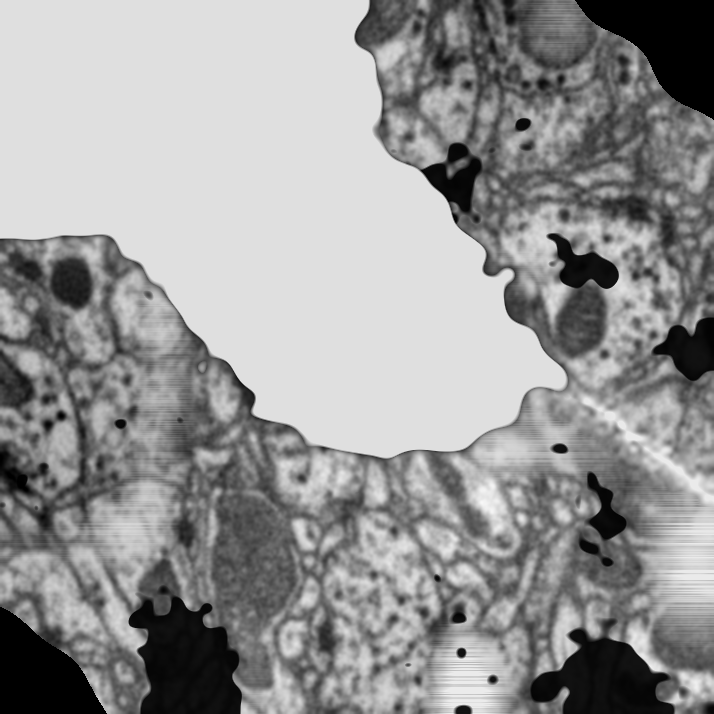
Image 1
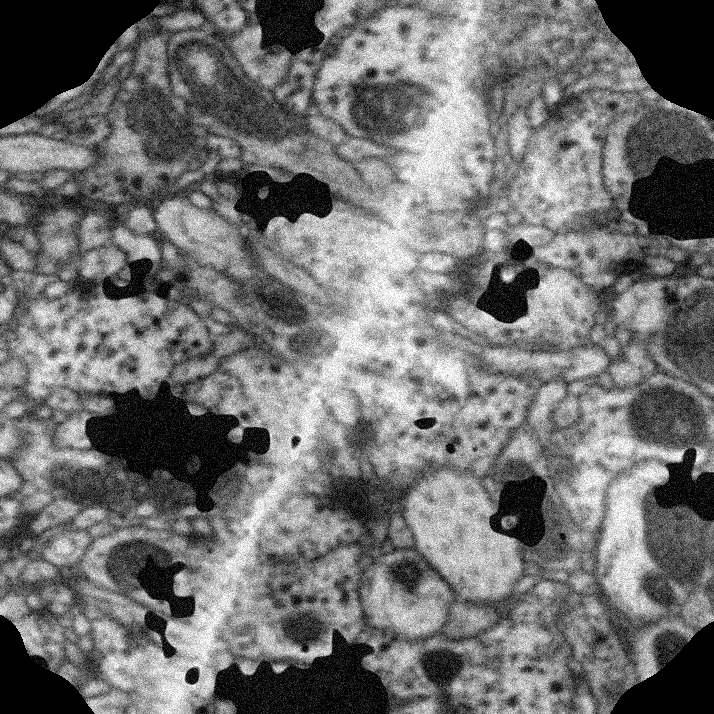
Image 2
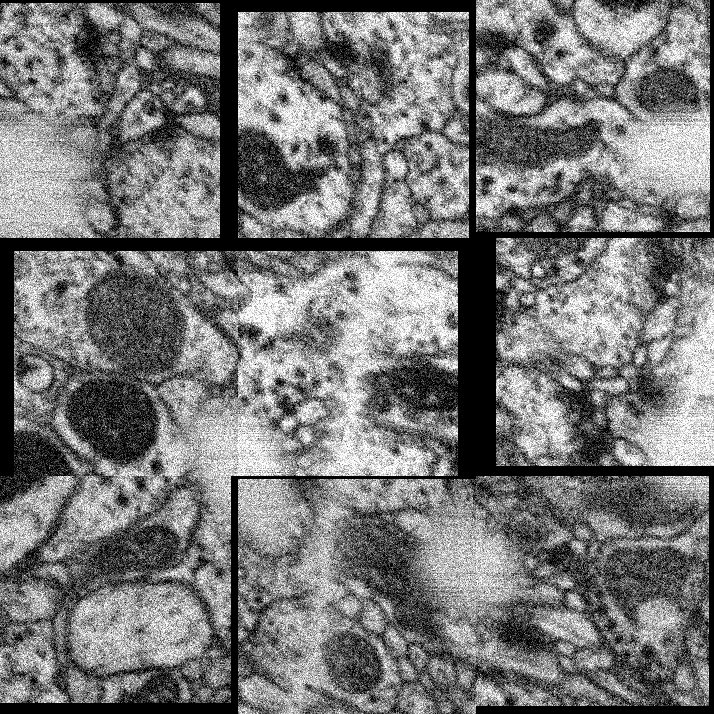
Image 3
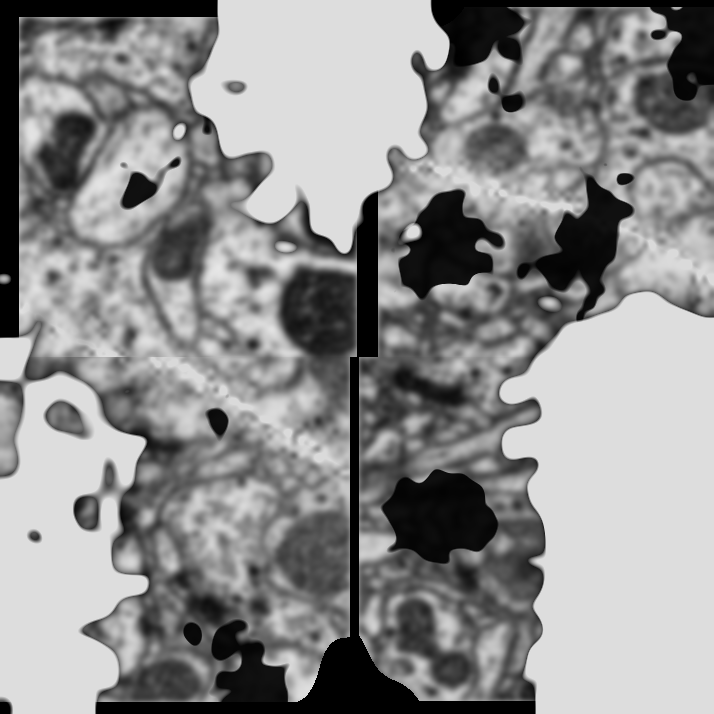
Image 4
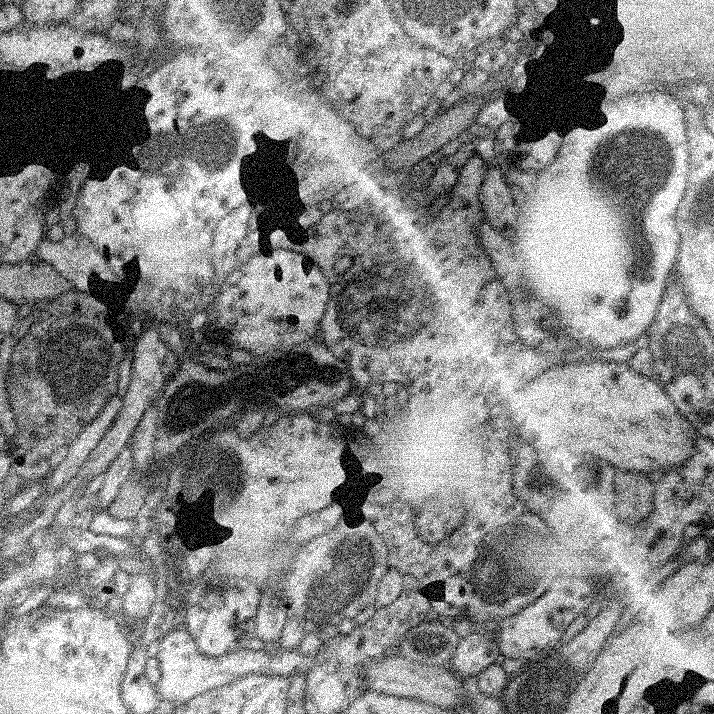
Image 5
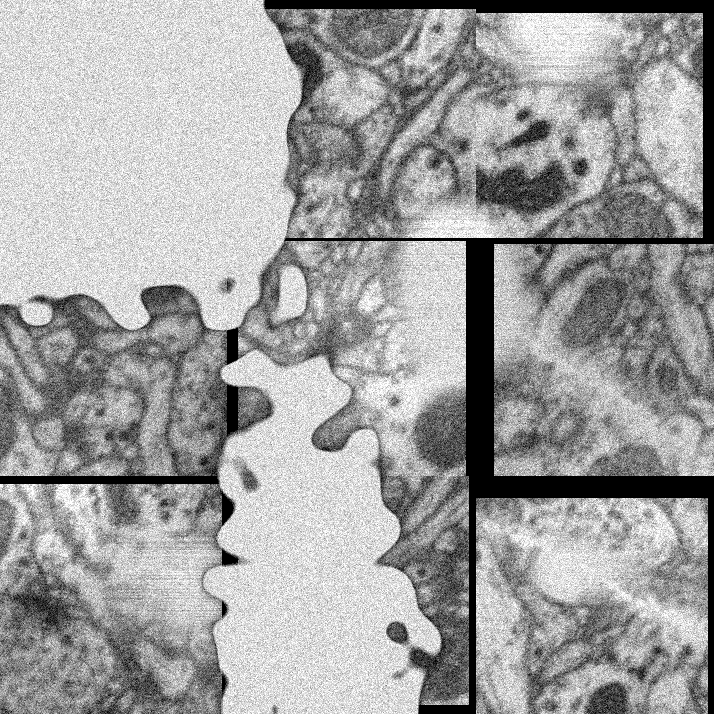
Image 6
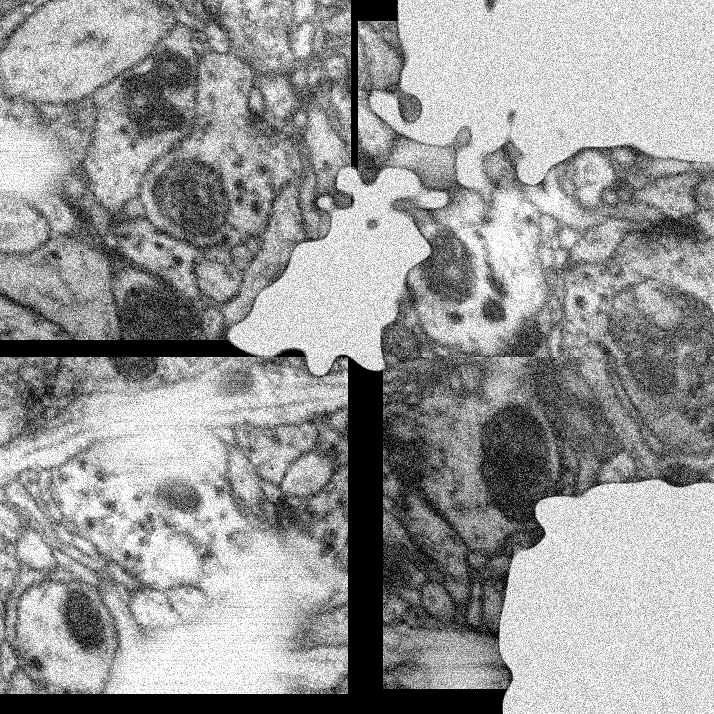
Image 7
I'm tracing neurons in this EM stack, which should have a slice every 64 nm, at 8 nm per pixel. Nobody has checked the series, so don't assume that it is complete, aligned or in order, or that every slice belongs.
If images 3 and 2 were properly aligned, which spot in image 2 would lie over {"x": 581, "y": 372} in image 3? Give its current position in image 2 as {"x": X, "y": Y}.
{"x": 533, "y": 239}

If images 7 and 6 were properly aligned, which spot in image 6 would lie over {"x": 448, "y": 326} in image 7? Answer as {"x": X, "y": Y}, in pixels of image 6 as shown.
{"x": 588, "y": 170}

